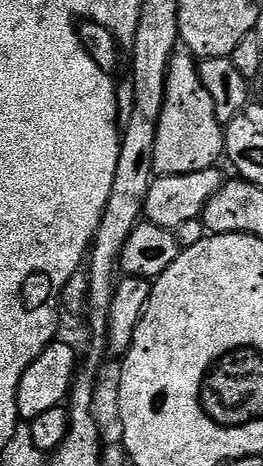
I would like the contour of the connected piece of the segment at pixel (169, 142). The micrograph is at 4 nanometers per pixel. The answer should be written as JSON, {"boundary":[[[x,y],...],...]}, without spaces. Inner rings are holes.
{"boundary":[[[172,80],[166,87],[164,107],[152,148],[152,169],[157,175],[206,170],[215,167],[216,161],[224,154],[224,130],[216,118],[210,92],[198,88],[195,81],[192,82],[184,82],[179,86],[176,80]]]}

